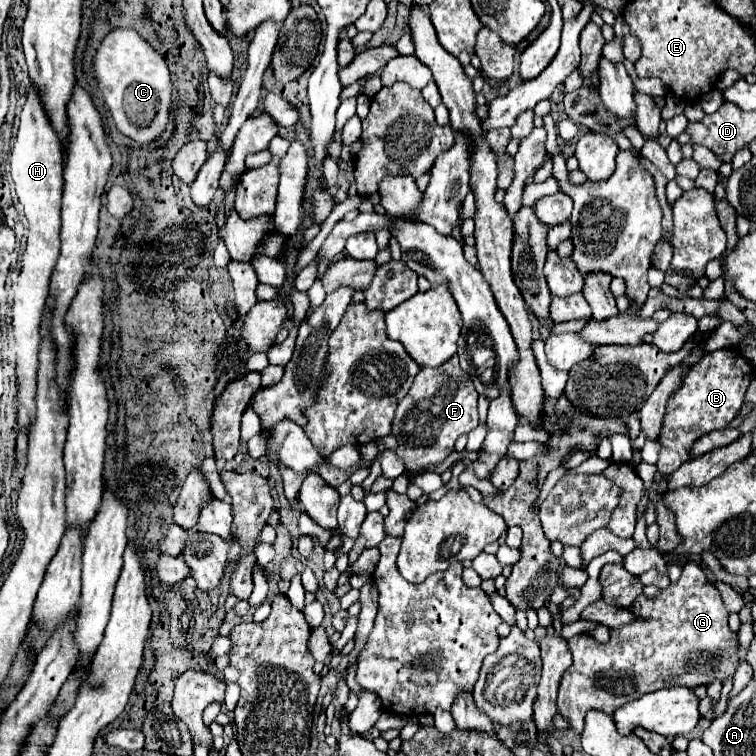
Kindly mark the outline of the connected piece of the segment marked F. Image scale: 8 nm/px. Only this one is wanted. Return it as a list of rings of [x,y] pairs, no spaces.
[[[451,356],[439,368],[419,370],[409,394],[397,408],[391,432],[399,440],[397,456],[405,462],[407,470],[421,470],[421,466],[441,464],[453,452],[455,440],[477,428],[477,396],[479,394],[469,376],[461,370],[457,356]]]

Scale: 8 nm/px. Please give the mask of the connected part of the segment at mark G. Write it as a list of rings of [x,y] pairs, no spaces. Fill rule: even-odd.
[[[695,562],[685,564],[675,584],[669,584],[655,598],[647,598],[645,594],[637,596],[629,610],[633,612],[635,620],[621,628],[611,628],[611,632],[623,634],[621,636],[611,634],[607,644],[599,644],[595,638],[581,636],[573,636],[567,640],[567,646],[573,654],[573,664],[569,666],[569,672],[565,672],[561,680],[557,706],[559,714],[563,714],[565,720],[571,722],[571,728],[575,728],[579,734],[585,728],[585,714],[589,710],[613,714],[621,704],[627,704],[631,700],[641,698],[643,694],[657,692],[667,686],[687,686],[693,690],[697,686],[709,686],[715,680],[725,684],[727,680],[733,680],[733,674],[739,666],[737,634],[727,626],[729,612],[721,600],[717,586],[703,578],[703,570],[699,568],[699,564]]]

